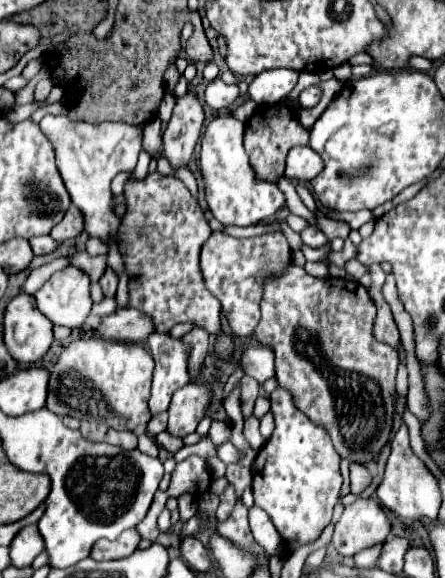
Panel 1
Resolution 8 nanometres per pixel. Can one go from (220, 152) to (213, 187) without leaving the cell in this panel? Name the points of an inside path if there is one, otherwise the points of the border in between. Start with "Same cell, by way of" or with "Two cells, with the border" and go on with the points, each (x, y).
Same cell, by way of (227, 172)

